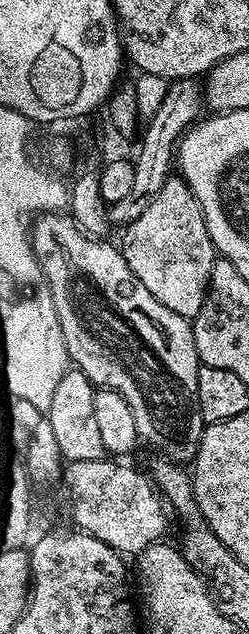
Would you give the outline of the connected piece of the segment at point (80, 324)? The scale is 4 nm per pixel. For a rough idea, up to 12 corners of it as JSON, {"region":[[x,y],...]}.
{"region":[[66,212],[31,246],[70,364],[194,462],[191,321]]}

